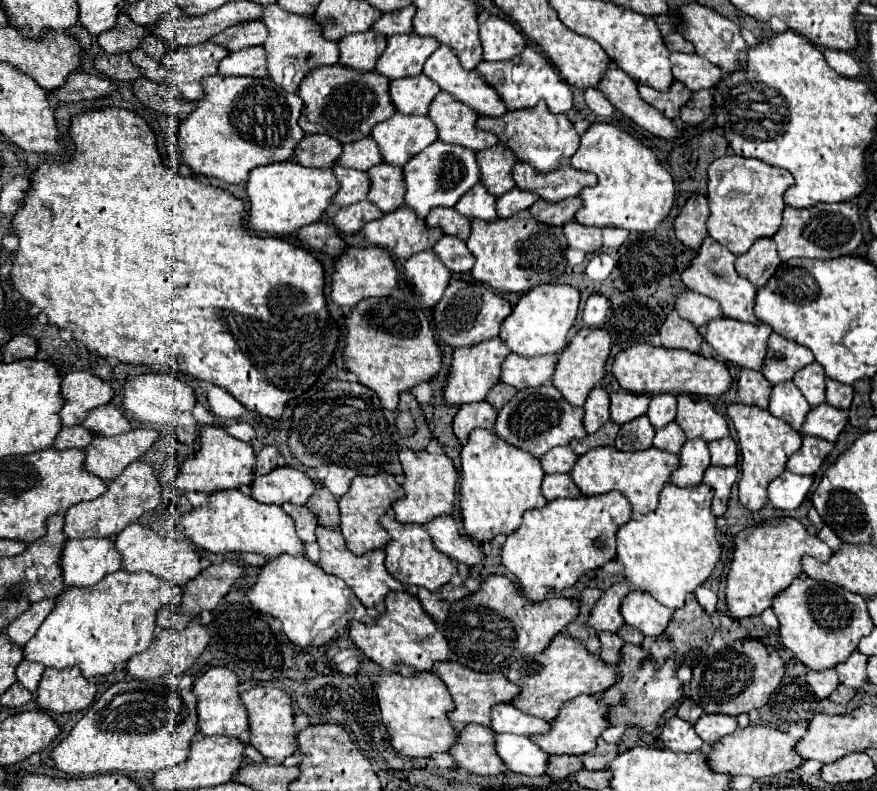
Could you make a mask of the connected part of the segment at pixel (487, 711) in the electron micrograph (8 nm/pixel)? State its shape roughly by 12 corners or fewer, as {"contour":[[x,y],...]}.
{"contour":[[441,662],[455,710],[451,724],[491,726],[491,708],[521,688],[501,672],[473,672]]}

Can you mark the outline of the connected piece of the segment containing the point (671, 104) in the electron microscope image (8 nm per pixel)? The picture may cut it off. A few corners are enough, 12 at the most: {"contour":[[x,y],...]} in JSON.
{"contour":[[675,82],[669,92],[639,86],[647,104],[667,118],[679,118],[691,90]]}

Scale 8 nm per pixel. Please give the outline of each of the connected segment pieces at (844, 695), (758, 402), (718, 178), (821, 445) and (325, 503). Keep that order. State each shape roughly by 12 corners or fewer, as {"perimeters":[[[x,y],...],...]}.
{"perimeters":[[[843,684],[829,696],[835,704],[847,704],[855,690]],[[739,370],[741,404],[767,408],[773,384],[761,372]],[[708,167],[709,236],[741,256],[779,230],[787,170]],[[803,436],[787,470],[815,474],[835,444]],[[321,484],[307,502],[319,524],[339,530],[337,498]]]}

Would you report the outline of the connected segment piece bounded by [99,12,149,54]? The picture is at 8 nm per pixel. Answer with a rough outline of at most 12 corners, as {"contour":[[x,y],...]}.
{"contour":[[127,12],[117,18],[117,28],[99,34],[107,54],[133,52],[149,34]]}

